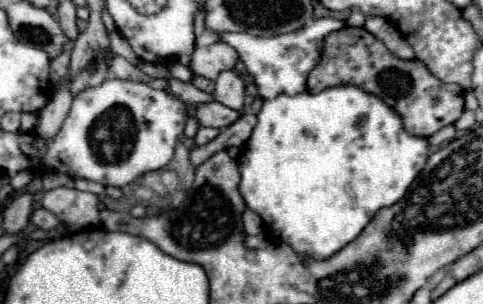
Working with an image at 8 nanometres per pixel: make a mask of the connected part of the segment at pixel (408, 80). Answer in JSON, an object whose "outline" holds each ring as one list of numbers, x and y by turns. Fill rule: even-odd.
{"outline":[[345,27,341,31,331,33,325,39,325,47,321,51,319,65,309,73,307,91,319,93,327,87,335,85,357,85,377,97,385,99,387,105,393,107,405,123,405,129,417,137,431,137,441,127,455,123,463,113,463,87,455,83,443,83,429,73,429,69,417,61,405,61,389,53,389,49,375,39,369,31,357,27],[387,75,387,85,385,85]]}

